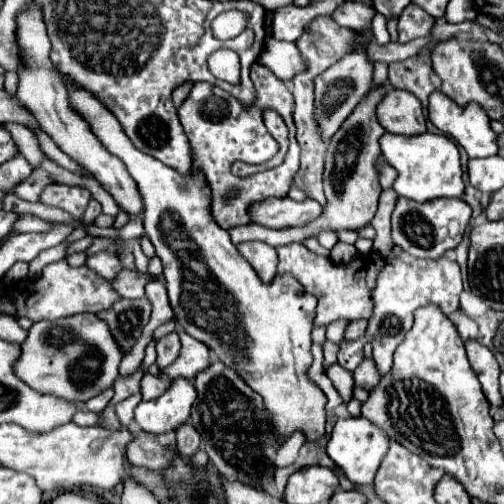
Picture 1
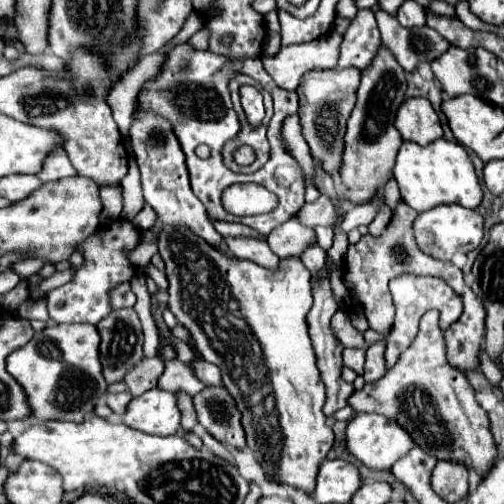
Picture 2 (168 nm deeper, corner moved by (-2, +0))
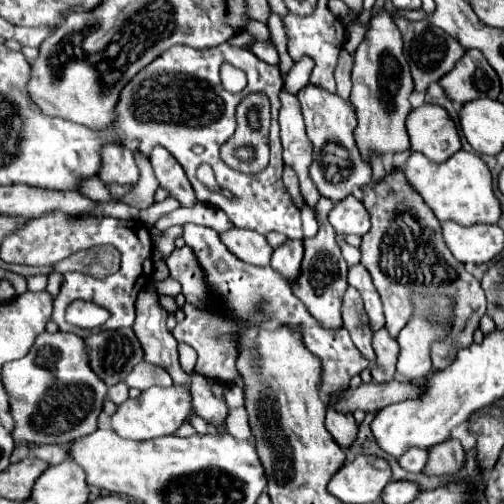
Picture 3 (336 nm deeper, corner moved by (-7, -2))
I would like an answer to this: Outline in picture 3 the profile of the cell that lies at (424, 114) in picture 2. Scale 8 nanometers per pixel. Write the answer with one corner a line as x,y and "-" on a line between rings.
423,104
413,108
407,116
407,132
411,150
423,152
433,162
443,162
461,150
455,122
441,106

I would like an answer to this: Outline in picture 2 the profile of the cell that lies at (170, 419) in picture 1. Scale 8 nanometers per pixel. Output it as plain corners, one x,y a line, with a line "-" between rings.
152,388
150,392
132,398
122,414
122,422
146,434
176,434
180,430
180,412
174,394
162,388

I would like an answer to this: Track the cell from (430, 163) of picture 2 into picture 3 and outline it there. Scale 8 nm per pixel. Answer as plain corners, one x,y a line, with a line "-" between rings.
459,150
455,156
451,156
447,162
431,162
419,152
411,152
403,174
407,178
407,184
421,194
421,198
427,202
427,206
435,212
439,220
455,220
463,226
469,224
497,224
501,216
501,206
499,200
493,194
491,186
491,174
485,162
471,152

